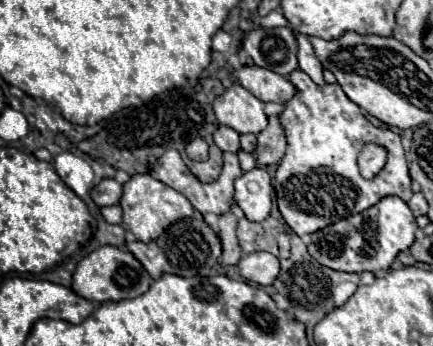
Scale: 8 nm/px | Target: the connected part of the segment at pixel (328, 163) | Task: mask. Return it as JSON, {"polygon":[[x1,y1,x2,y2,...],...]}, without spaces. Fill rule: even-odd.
{"polygon":[[300,69,292,71,288,81,296,87,296,93,286,101,280,113,280,125,286,133,288,147,276,169,274,191,280,215,298,237,316,233,336,223,336,219,362,213,386,195,396,195,404,201,412,197,400,135,390,129,374,127,364,117,364,111,344,95,338,83,316,85],[370,141,388,147,388,163,372,181,364,179,356,167,360,147]]}

